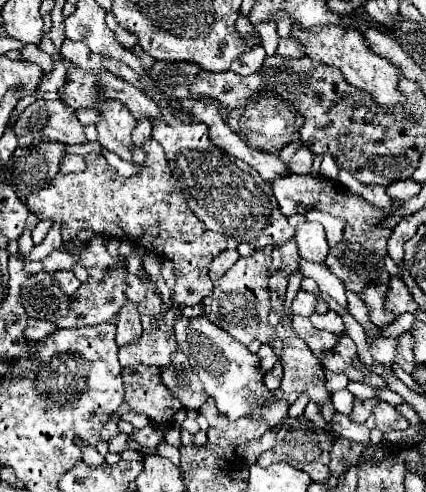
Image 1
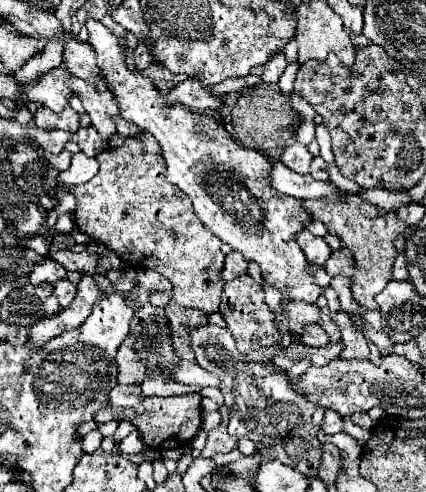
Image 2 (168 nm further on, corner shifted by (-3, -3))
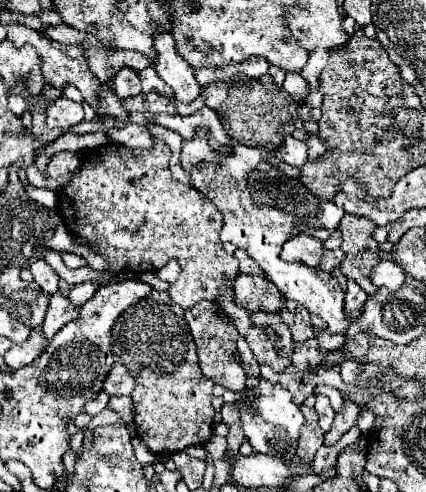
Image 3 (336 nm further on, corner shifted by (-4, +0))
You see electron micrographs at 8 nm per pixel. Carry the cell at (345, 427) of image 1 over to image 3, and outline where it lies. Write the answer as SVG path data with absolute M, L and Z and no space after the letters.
M317 395L315 410L317 410L317 414L319 414L319 426L321 426L321 430L327 432L327 430L331 428L331 424L333 424L333 416L335 416L335 412L333 412L333 408L331 408L331 404L329 404L329 398Z

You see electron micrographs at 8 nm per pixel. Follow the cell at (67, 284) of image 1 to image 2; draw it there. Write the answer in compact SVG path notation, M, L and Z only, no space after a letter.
M62 279L54 285L54 295L58 297L60 307L68 307L74 301L76 295L76 285L72 285L68 279Z

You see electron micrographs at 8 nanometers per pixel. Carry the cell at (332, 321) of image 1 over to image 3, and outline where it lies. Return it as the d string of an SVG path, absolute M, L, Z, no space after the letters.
M315 328L315 338L323 352L331 352L345 344L345 334L331 334L325 328Z

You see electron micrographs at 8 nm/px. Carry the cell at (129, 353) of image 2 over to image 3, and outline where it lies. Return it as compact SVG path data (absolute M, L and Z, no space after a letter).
M117 362L113 364L107 380L103 382L103 390L109 394L109 396L121 396L121 394L131 394L135 388L135 380L131 376L131 372L125 368L125 364Z

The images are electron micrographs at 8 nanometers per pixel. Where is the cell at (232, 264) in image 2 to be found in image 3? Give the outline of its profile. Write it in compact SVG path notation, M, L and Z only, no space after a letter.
M235 250L235 258L239 260L239 270L241 274L263 274L263 270L253 262L253 258L249 258L249 254L245 250Z

